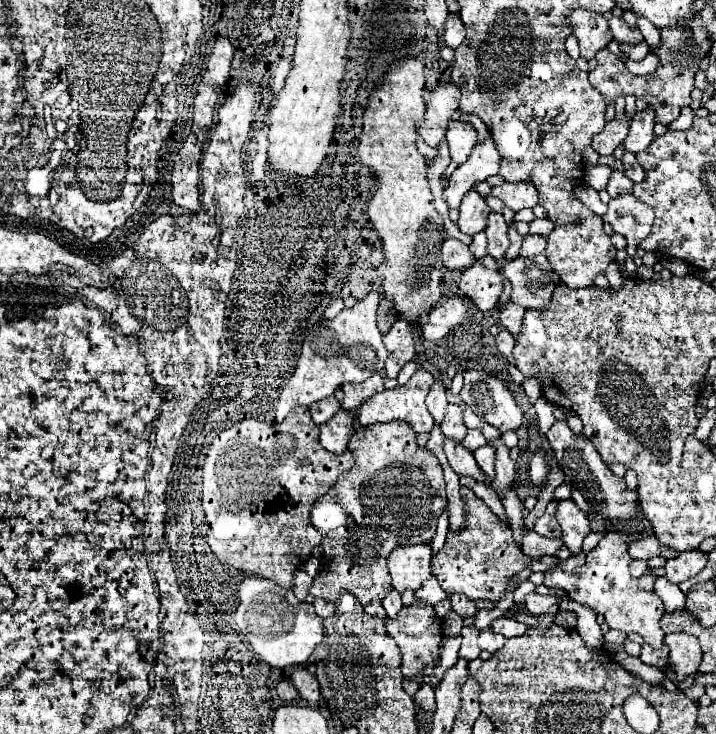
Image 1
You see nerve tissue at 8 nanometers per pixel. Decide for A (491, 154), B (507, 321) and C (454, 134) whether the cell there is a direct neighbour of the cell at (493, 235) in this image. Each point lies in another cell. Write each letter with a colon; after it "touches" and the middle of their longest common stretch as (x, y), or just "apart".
A: apart
B: apart
C: apart

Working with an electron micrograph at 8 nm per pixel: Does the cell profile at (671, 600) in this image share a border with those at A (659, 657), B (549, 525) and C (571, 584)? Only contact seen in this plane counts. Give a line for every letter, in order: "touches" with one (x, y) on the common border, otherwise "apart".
A: apart
B: apart
C: touches (660, 598)

